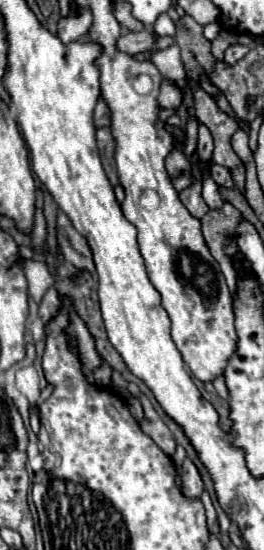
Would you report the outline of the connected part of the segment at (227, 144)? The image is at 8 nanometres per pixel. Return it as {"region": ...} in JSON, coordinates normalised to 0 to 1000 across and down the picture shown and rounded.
{"region":[[[739,153],[723,160],[723,171],[731,171],[731,193],[739,193],[739,207],[746,207],[746,218],[769,222],[792,236],[799,236],[799,247],[807,247],[807,258],[814,258],[814,273],[807,273],[807,291],[822,298],[845,298],[860,302],[875,313],[883,313],[883,324],[890,324],[890,342],[905,349],[920,349],[920,335],[928,335],[928,313],[920,313],[920,302],[905,295],[905,284],[883,276],[875,269],[875,247],[890,244],[890,236],[905,233],[898,218],[860,211],[830,193],[822,185],[754,156]]]}

